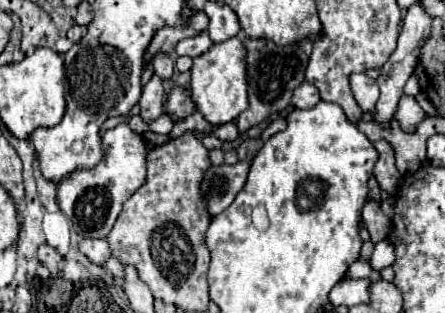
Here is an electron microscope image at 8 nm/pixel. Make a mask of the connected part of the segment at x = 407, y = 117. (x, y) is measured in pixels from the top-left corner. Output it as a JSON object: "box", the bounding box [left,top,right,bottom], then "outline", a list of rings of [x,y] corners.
{"box":[394,96,426,132],"outline":[[[402,96],[400,102],[398,102],[394,118],[400,122],[402,130],[414,132],[416,126],[426,118],[426,114],[424,114],[424,110],[420,108],[420,104],[412,96]]]}

